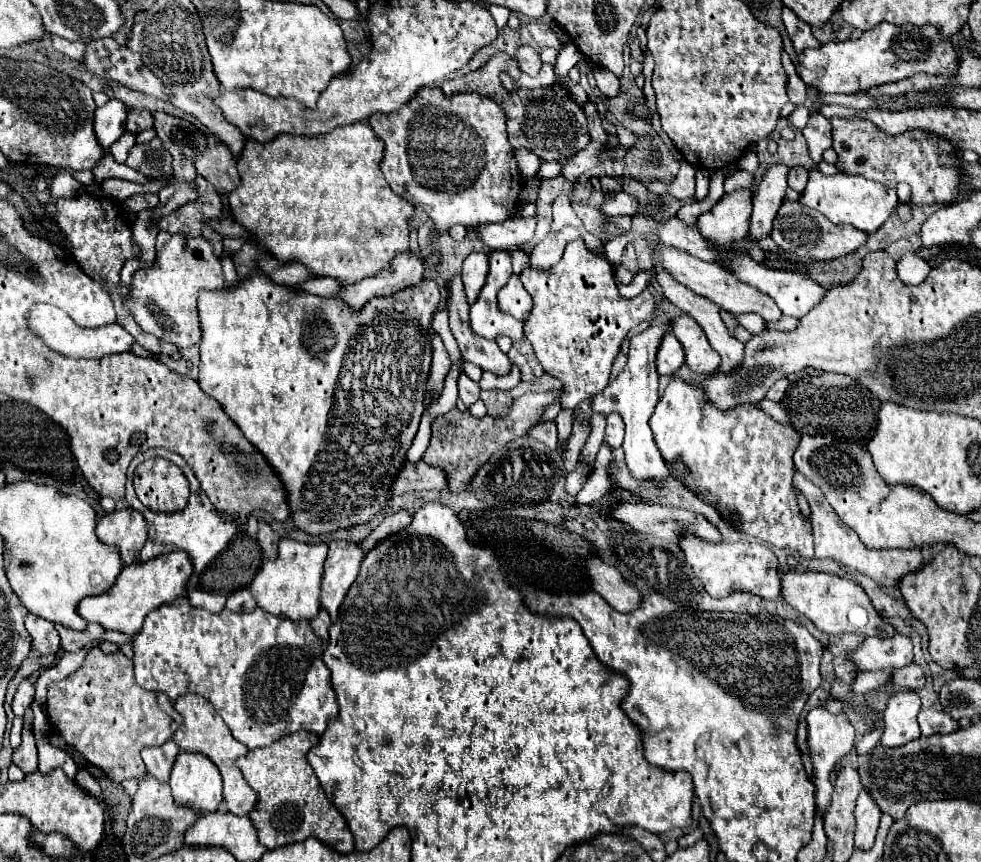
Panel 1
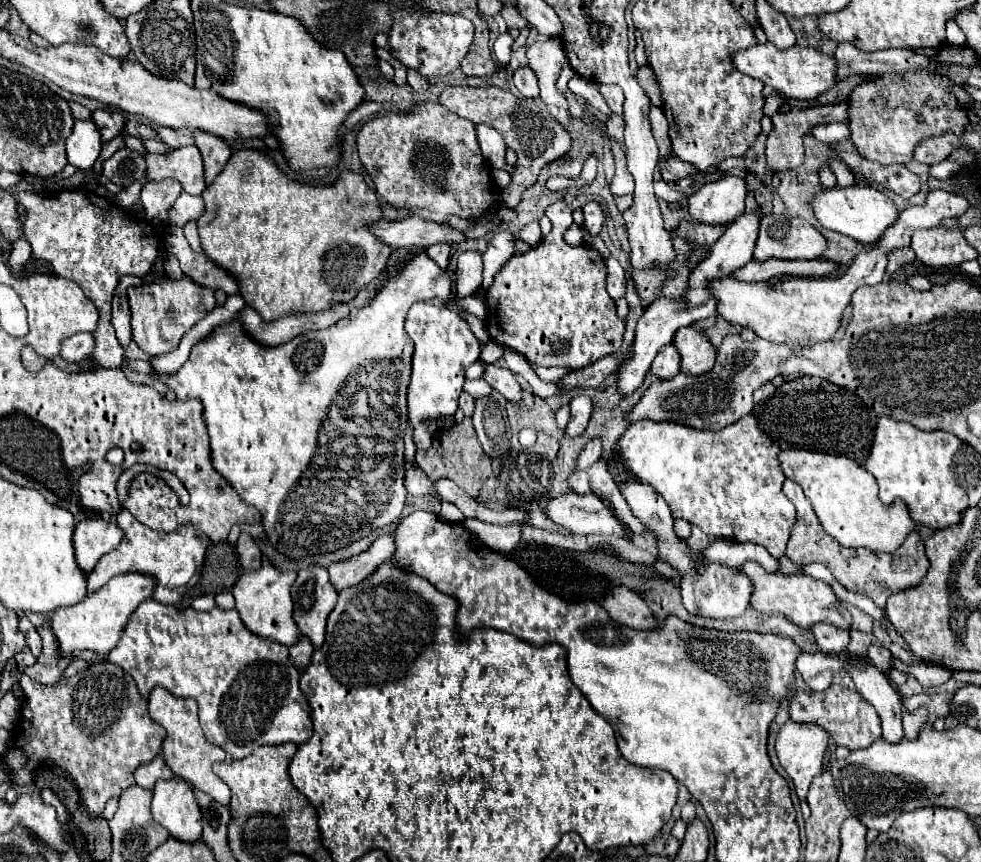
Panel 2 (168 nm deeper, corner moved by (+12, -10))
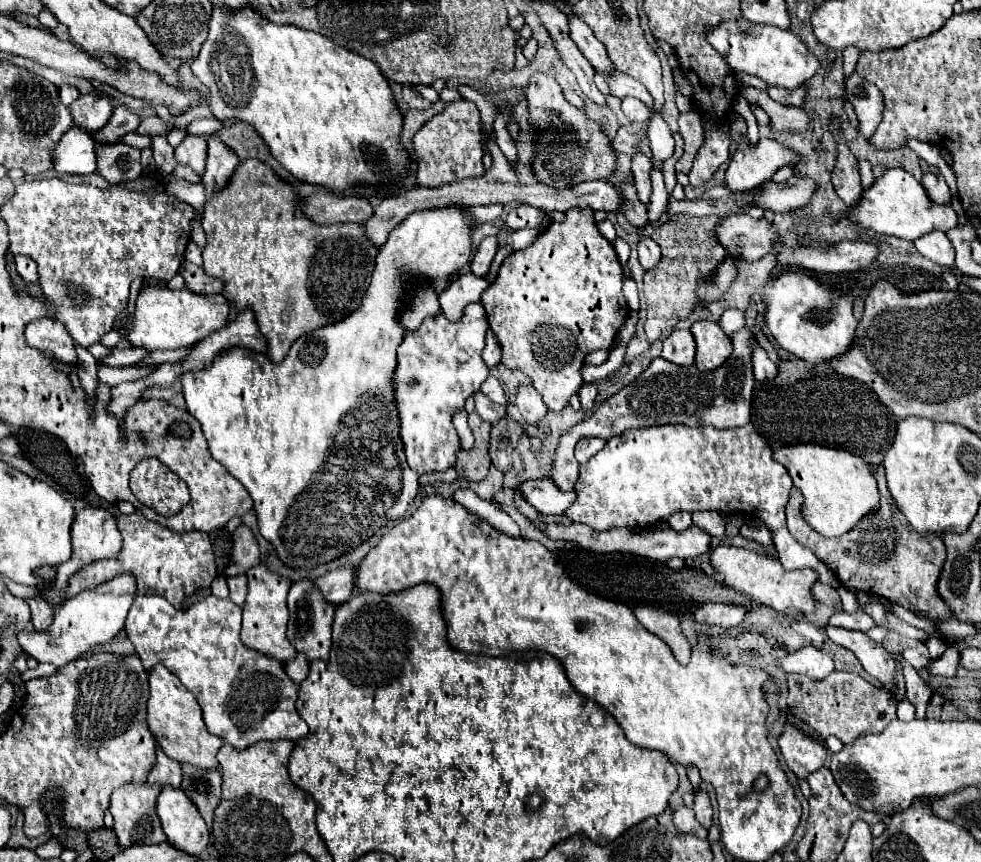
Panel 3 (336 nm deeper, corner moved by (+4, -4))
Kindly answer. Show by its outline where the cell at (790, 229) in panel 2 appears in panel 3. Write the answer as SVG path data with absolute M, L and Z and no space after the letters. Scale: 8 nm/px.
M731 214L719 222L715 228L715 238L727 250L727 254L739 254L741 260L759 260L777 240L777 230L773 224L753 220L749 216Z

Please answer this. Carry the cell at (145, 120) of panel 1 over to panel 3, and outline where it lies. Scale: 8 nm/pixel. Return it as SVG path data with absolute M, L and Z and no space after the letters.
M83 94L71 106L71 116L75 126L83 126L83 130L99 130L107 124L113 112L113 104L107 96L95 98L95 94Z

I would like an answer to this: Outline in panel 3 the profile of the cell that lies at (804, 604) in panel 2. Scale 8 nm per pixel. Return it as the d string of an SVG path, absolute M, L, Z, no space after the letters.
M717 546L711 556L711 566L723 576L723 582L731 586L737 592L743 592L751 596L755 602L769 606L783 614L807 614L815 608L811 598L811 586L817 580L815 570L803 568L803 570L783 570L779 560L771 560L769 556L761 556L747 548L733 548L733 546Z

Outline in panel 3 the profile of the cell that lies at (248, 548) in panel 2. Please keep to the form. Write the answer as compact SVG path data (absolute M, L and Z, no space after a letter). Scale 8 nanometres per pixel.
M239 526L233 532L233 548L231 548L231 562L225 566L225 576L245 574L249 568L259 564L259 544L247 526Z

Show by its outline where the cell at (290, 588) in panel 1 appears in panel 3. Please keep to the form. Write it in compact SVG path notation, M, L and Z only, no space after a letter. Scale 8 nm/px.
M259 564L247 572L249 578L249 592L243 602L243 628L241 628L241 642L265 656L275 658L277 662L287 664L291 658L295 658L295 648L287 642L285 630L287 630L287 592L291 588L291 582L271 570L267 566Z

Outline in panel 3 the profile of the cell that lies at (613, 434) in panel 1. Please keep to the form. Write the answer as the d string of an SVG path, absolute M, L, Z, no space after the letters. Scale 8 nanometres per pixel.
M583 438L583 440L579 440L577 446L575 446L577 462L579 464L589 462L589 458L595 456L603 446L605 446L605 440L601 440L601 438Z

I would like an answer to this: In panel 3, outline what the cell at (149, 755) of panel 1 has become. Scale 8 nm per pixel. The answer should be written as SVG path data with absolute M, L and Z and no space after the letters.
M157 746L157 762L147 778L149 784L161 784L161 786L173 786L179 788L181 784L181 766L173 758L169 758L159 746Z

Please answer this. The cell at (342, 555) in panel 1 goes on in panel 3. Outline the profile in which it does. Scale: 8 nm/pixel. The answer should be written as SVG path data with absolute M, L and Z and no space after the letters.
M299 580L291 586L287 596L287 608L289 608L289 622L287 622L287 638L293 644L293 648L301 654L307 654L307 660L327 660L331 650L331 624L335 610L329 602L323 600L319 590L311 580Z

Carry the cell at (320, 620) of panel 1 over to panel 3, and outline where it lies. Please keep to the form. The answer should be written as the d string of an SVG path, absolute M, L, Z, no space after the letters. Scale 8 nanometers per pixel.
M297 654L291 662L285 664L285 670L287 670L287 676L299 686L309 674L309 662L307 662L307 658L303 654Z

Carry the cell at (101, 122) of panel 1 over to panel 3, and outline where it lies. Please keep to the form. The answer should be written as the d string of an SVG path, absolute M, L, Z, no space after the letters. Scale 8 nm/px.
M73 126L63 134L63 138L55 144L53 150L53 170L57 174L93 174L95 172L95 154L93 154L95 140L91 132Z

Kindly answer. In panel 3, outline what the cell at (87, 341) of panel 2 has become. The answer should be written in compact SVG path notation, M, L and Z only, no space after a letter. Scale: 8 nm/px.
M39 318L39 320L29 322L25 328L25 340L29 346L41 352L51 352L63 364L77 362L73 340L67 328L57 320L51 322L49 318Z

